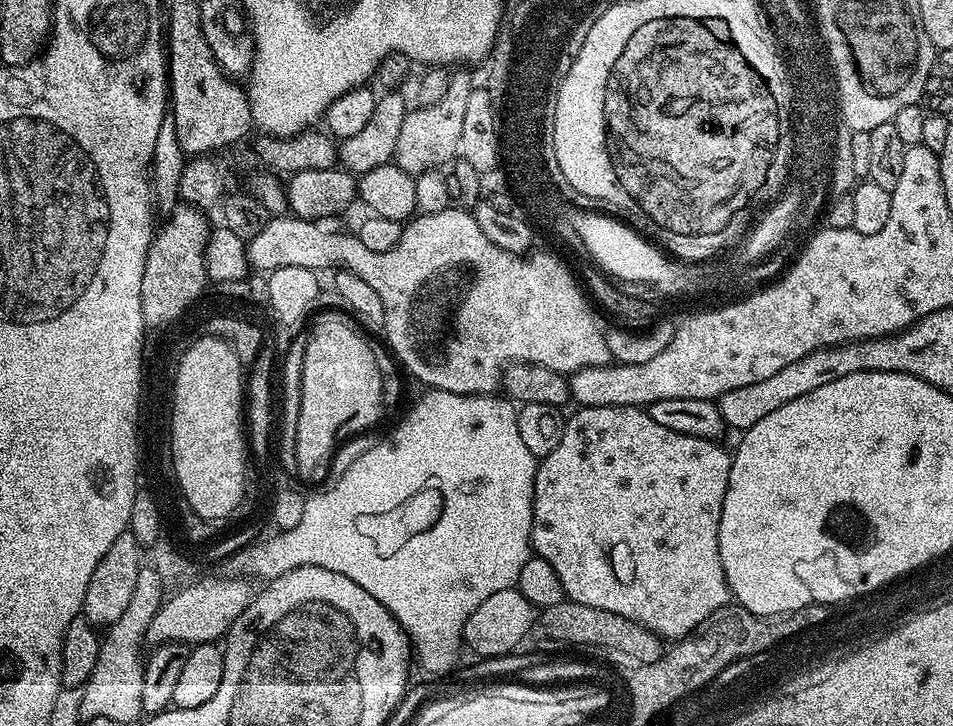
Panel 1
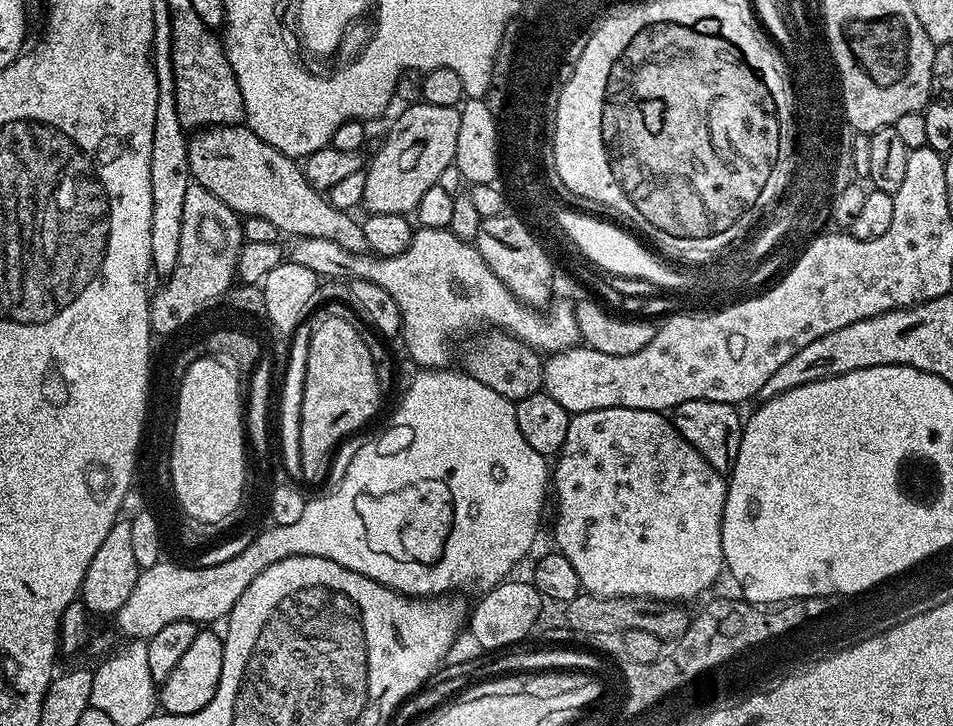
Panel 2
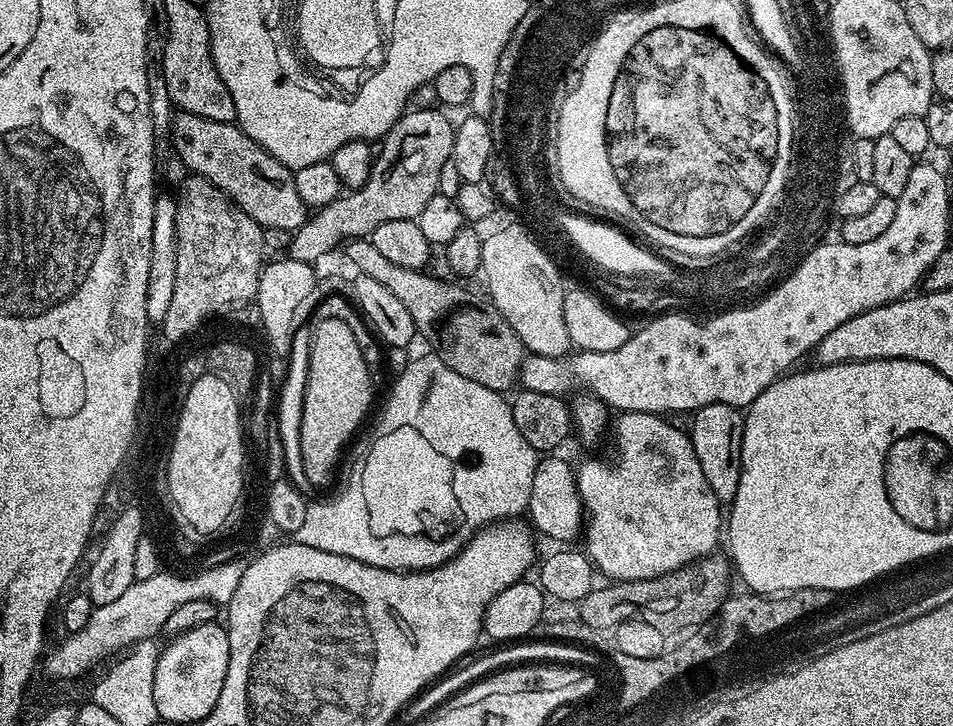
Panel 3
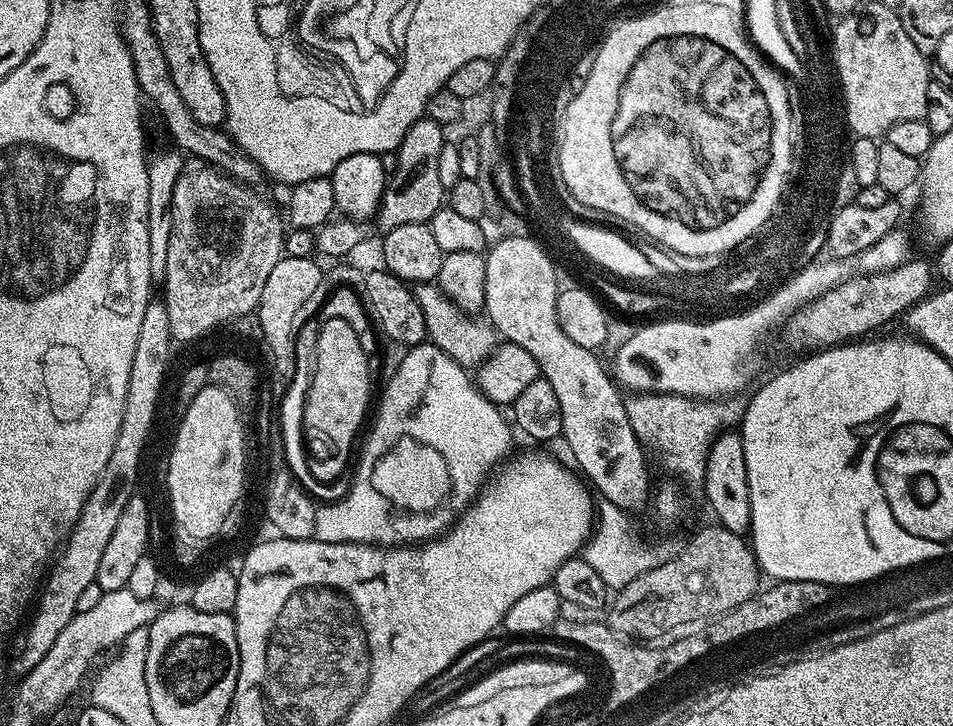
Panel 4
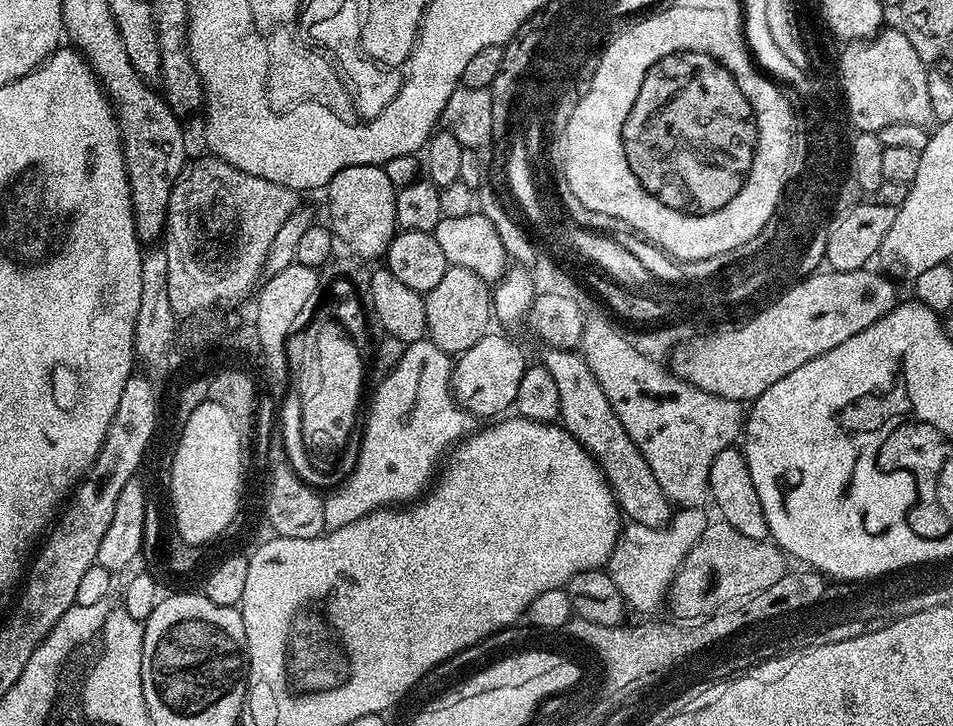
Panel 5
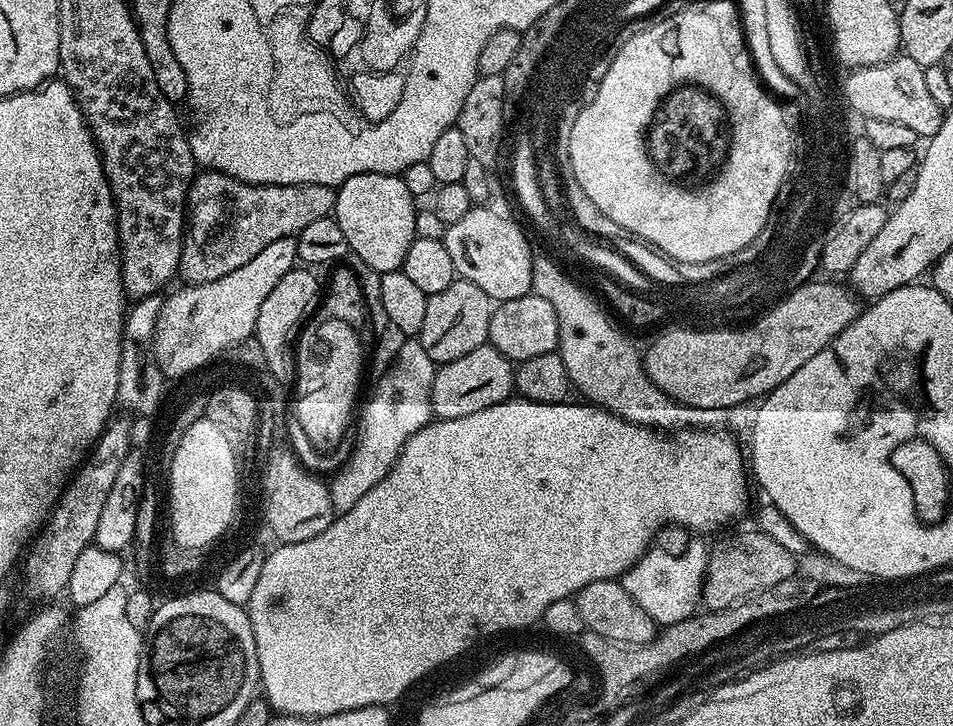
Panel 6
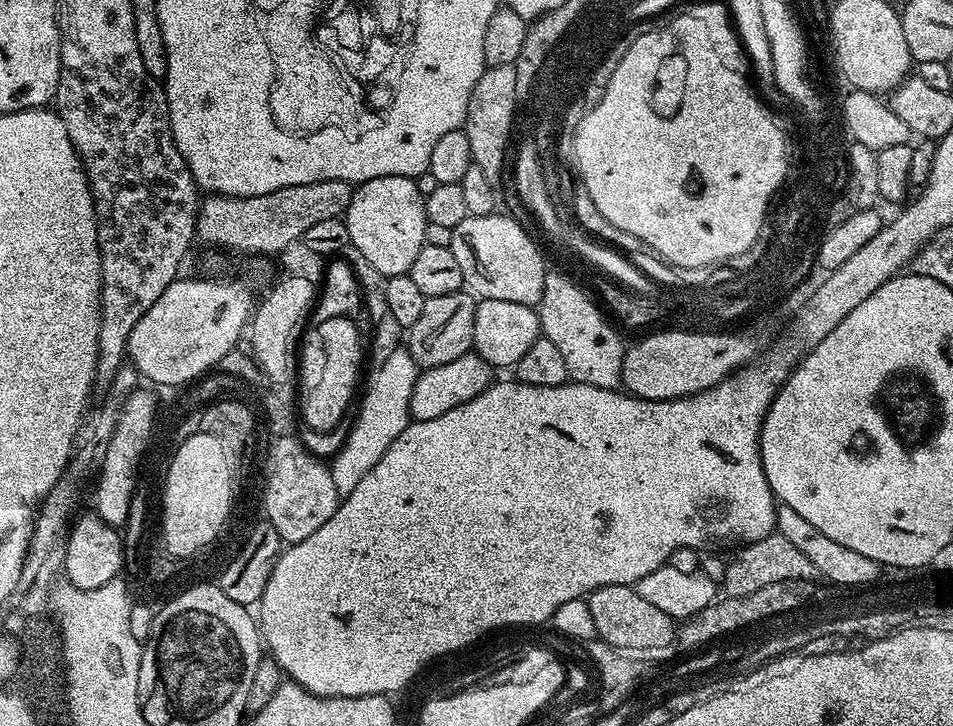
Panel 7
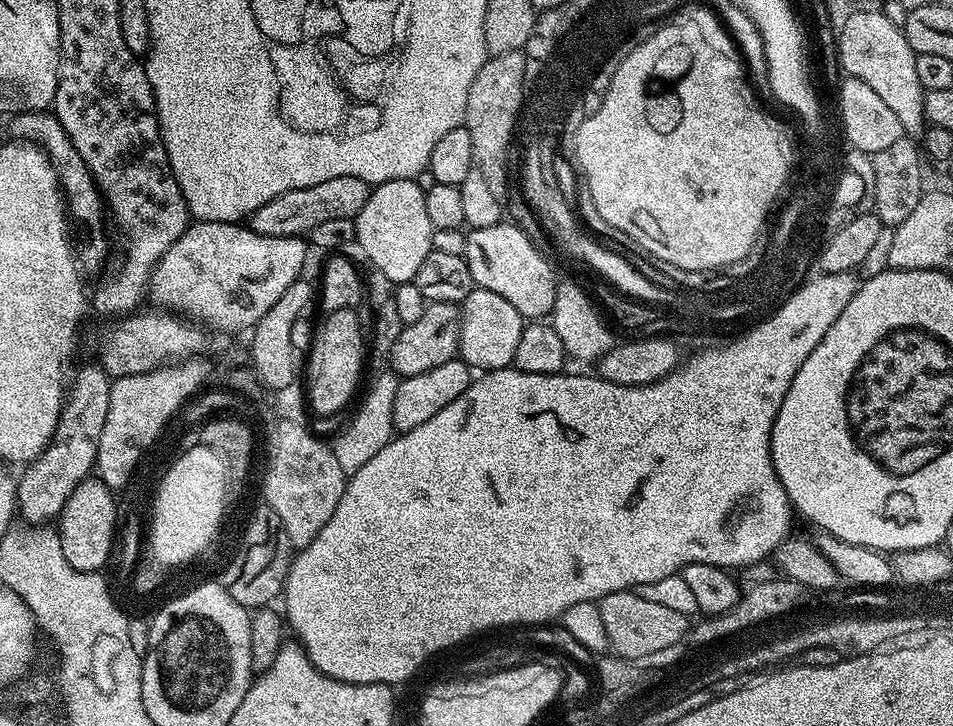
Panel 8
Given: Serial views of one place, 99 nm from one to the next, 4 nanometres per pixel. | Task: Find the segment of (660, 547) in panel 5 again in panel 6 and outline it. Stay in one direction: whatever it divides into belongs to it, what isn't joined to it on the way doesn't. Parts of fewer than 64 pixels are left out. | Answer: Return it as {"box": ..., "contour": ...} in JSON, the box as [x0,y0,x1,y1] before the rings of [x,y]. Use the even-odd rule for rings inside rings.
{"box":[622,538,709,626],"contour":[[[700,538],[689,539],[686,550],[682,554],[666,554],[666,550],[655,546],[642,553],[634,566],[626,569],[622,583],[626,594],[650,614],[650,618],[658,626],[665,626],[690,618],[701,607],[701,592],[704,576],[708,566],[709,549],[704,548]]]}

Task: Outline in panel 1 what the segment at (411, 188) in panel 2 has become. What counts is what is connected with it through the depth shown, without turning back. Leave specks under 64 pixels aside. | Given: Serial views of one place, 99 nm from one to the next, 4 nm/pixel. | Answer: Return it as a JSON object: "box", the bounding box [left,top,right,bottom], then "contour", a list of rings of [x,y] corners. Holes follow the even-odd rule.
{"box":[394,71,470,178],"contour":[[[453,71],[448,77],[446,94],[442,94],[442,98],[438,98],[438,102],[416,106],[409,111],[402,122],[402,130],[398,134],[398,144],[394,157],[394,163],[397,167],[415,178],[422,172],[431,172],[444,166],[440,164],[446,163],[445,165],[447,165],[459,153],[462,121],[466,115],[470,88],[470,71]]]}

